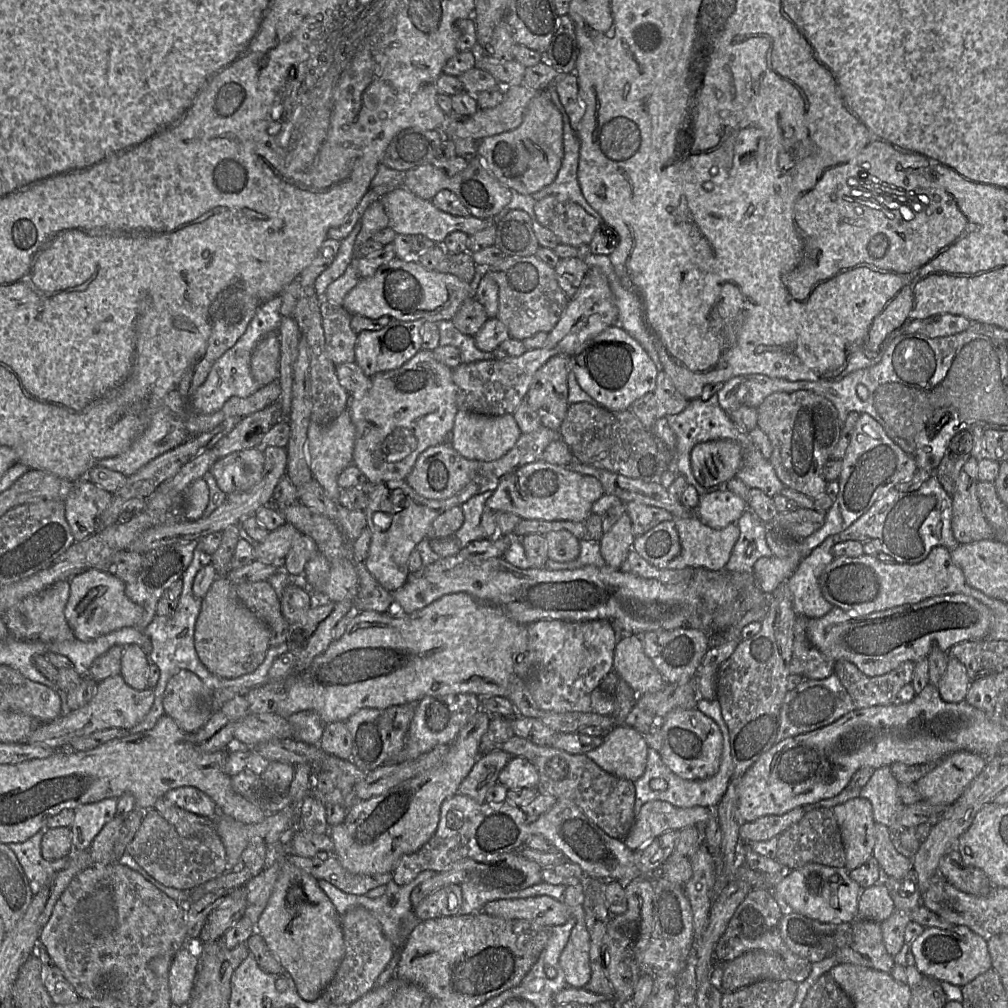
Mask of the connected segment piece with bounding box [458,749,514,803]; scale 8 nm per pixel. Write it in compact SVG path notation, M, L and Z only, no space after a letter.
M501 749L480 755L460 784L458 793L467 795L479 803L486 802L488 790L498 783L499 773L512 757L514 756Z

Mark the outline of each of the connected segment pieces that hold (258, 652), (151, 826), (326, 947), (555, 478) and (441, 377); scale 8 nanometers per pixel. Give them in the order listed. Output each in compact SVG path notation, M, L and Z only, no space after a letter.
M217 577L201 601L195 624L194 645L202 664L213 674L227 679L254 672L264 661L270 646L271 631L238 598L227 577Z
M154 808L144 811L126 852L159 883L180 890L192 890L228 870L225 848L216 830L209 835L182 837Z
M280 842L269 848L270 859L281 859L281 871L270 900L256 922L255 932L264 938L268 948L293 979L300 997L307 1002L313 1002L322 995L326 986L332 981L345 955L340 915L329 897L319 887L318 880L286 860L285 855L290 852L285 843Z
M539 460L503 476L486 501L486 508L497 513L512 513L524 520L581 522L590 516L592 505L604 493L602 484L595 477Z
M421 349L401 367L372 376L372 386L364 397L351 398L348 409L356 430L353 463L364 473L368 482L377 486L405 480L423 451L446 442L459 410L452 370L437 361L432 351Z

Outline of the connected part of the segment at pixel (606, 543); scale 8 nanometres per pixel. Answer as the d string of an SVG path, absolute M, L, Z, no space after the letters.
M625 512L599 541L606 565L613 569L621 569L632 549L634 539L631 519Z

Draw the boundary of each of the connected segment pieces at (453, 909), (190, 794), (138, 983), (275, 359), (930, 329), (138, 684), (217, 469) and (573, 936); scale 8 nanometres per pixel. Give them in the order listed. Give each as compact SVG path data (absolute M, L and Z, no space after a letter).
M451 884L427 895L414 909L414 913L421 921L454 916L459 914L462 904L462 887L458 884Z
M183 786L169 790L164 800L193 814L208 818L217 816L217 808L213 800L201 790Z
M114 861L108 864L92 864L73 877L65 891L56 902L52 914L43 927L38 941L38 946L43 947L55 965L61 970L65 979L71 984L80 998L105 999L114 998L133 1006L147 1006L156 997L157 980L149 969L149 961L157 956L167 953L176 953L187 942L185 905L179 904L167 894L160 891L152 883L147 881L140 873L128 866Z
M278 332L266 335L251 355L251 373L262 387L278 380L281 342Z
M935 315L910 322L895 338L904 334L922 334L929 338L945 337L967 330L972 323L971 320L960 315Z
M131 644L124 647L119 675L133 689L148 688L148 657L140 646Z
M262 447L245 449L218 459L210 471L227 495L244 492L262 478L265 455Z
M582 906L573 910L575 925L560 955L560 965L568 986L584 988L591 978L589 960L590 934L586 927Z

